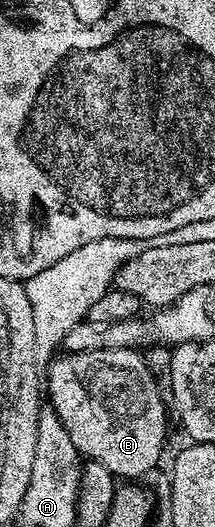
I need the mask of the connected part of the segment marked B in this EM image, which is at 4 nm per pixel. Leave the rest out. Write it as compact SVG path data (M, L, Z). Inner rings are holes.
M73 357L57 360L49 365L50 400L71 446L115 478L152 471L162 456L162 439L166 436L161 398L153 396L126 368L114 364L74 368Z

